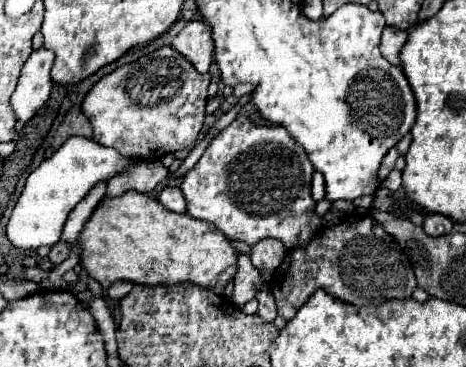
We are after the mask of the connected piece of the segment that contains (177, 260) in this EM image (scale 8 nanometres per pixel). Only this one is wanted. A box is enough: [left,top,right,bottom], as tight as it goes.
[49,191,237,295]

